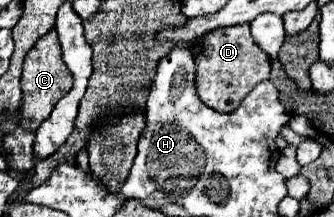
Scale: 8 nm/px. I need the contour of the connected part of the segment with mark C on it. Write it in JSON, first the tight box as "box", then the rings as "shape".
{"box":[21,29,73,131],"shape":[[[51,29],[47,35],[43,35],[35,47],[27,53],[25,63],[23,63],[23,75],[21,75],[21,89],[23,89],[23,119],[25,127],[29,131],[35,131],[53,111],[57,101],[73,87],[73,77],[67,69],[67,65],[61,59],[61,45],[57,39],[57,31]]]}

